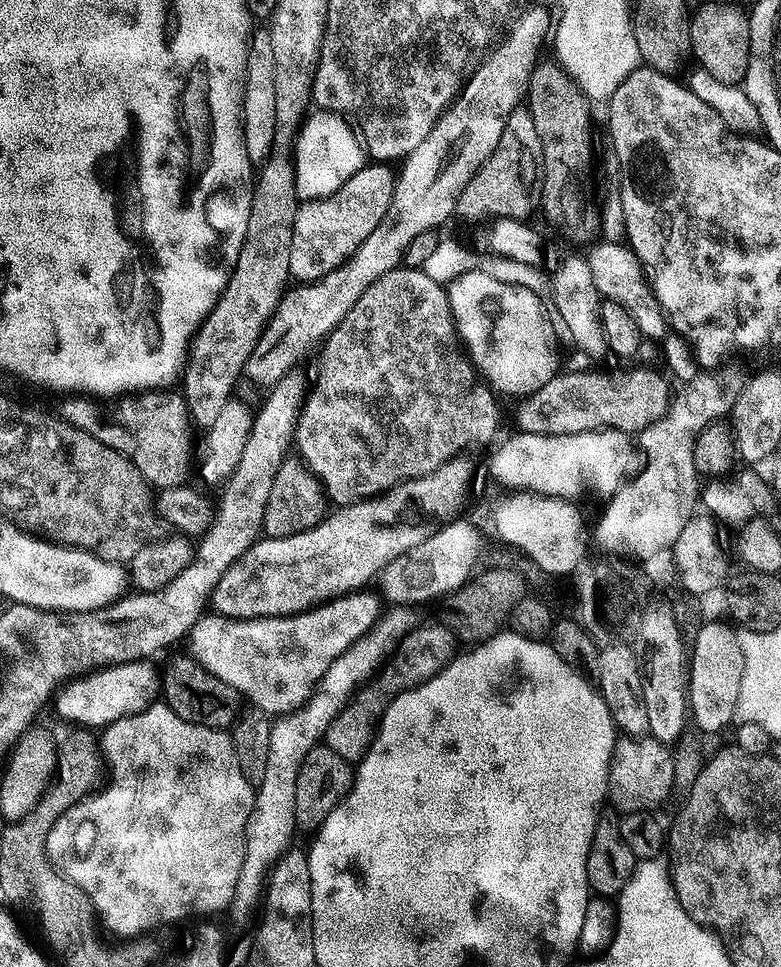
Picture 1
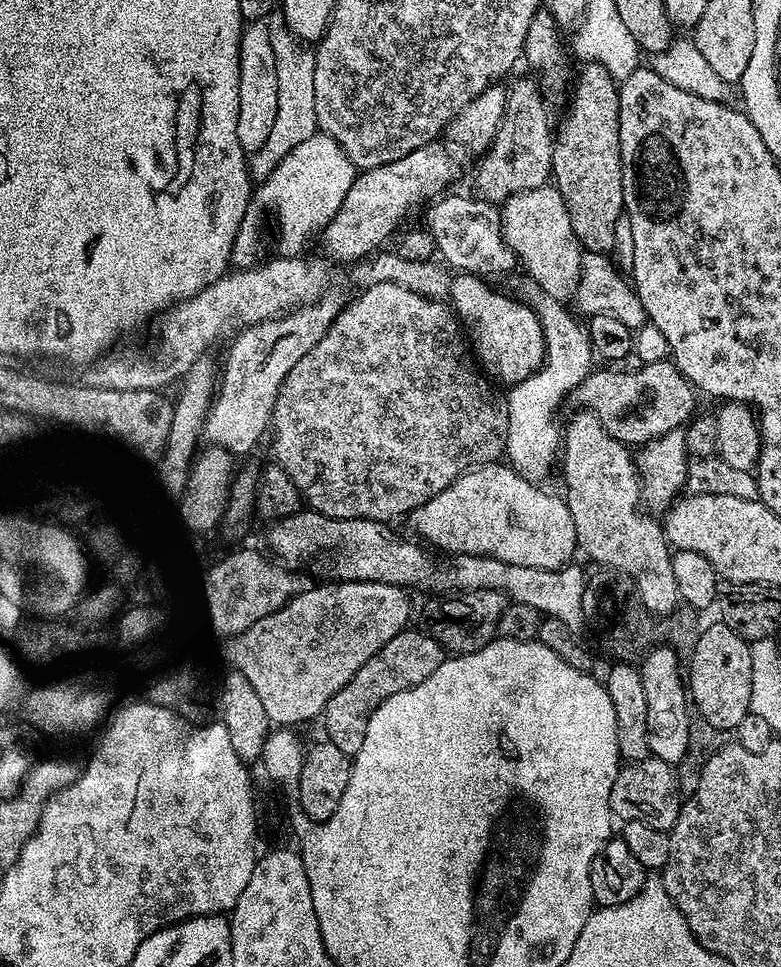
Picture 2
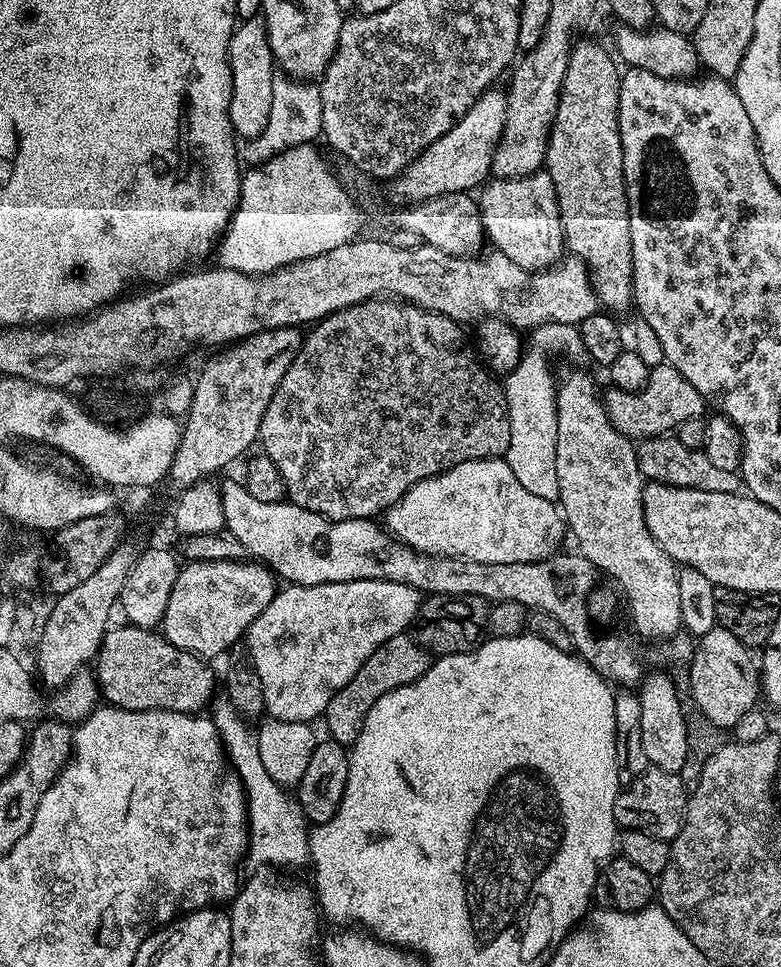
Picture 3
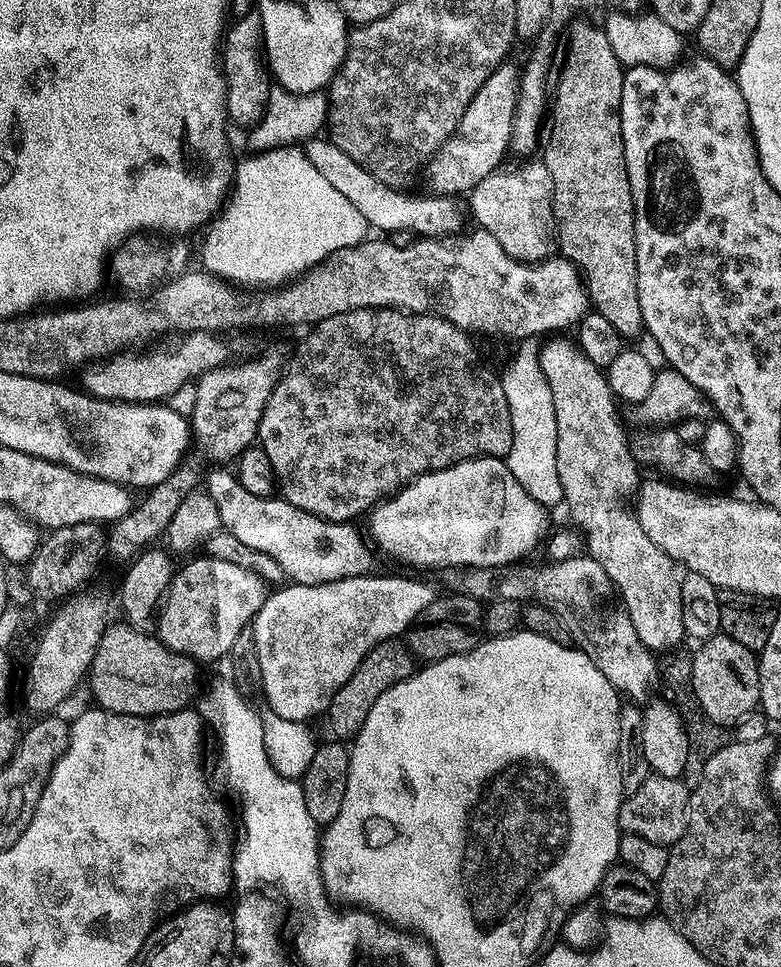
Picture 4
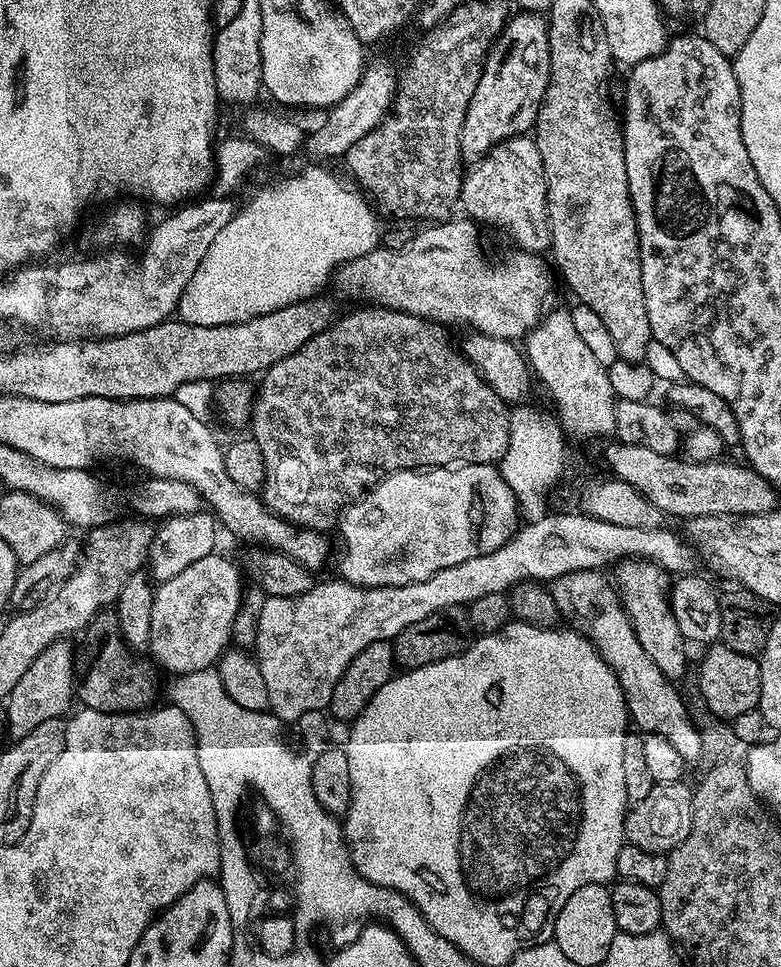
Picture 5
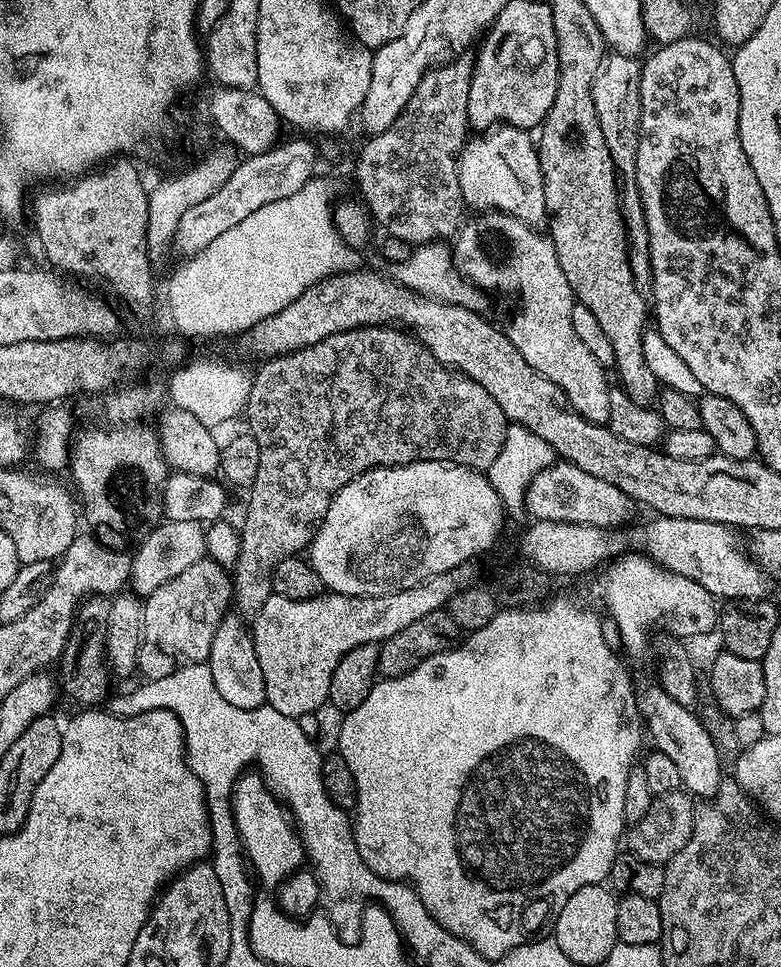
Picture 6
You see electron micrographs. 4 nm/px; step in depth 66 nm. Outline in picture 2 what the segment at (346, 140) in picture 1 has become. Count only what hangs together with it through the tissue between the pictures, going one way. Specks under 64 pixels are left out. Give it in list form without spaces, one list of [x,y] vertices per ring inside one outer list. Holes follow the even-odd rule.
[[[317,134],[290,150],[273,173],[259,181],[254,200],[257,205],[260,203],[262,207],[276,211],[276,220],[280,223],[279,251],[283,255],[295,256],[303,253],[308,239],[312,235],[313,239],[332,219],[357,175],[358,169],[350,162],[342,146],[338,146],[336,139],[327,134]]]

